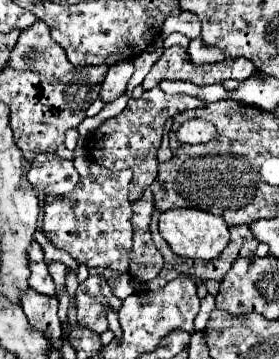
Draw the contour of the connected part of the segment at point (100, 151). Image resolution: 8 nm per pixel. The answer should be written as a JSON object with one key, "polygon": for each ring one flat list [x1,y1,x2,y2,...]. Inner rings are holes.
{"polygon":[[161,88,145,90,141,98,129,98,127,108,119,116,105,120,93,134,89,134,89,138,85,142,87,156,91,162,97,162,111,171,133,170,135,174,129,184,129,200,135,202,141,198,145,188,149,188,151,182,159,174,157,150,161,146,165,120,175,116,177,112,183,112,189,108,199,108,199,106,203,106,203,102,199,98,193,98,187,94,171,96,171,94,165,94]]}

